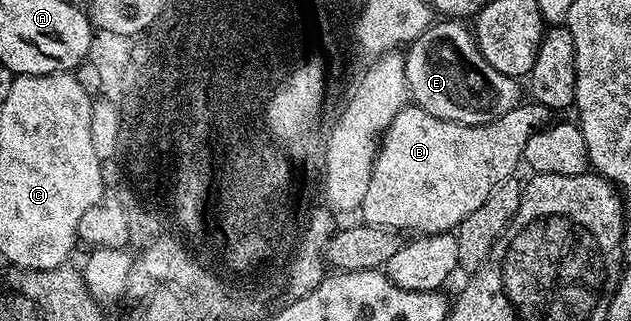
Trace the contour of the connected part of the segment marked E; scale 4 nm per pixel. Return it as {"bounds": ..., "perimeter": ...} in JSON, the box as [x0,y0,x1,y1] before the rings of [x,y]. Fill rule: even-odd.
{"bounds":[403,19,521,125],"perimeter":[[[440,19],[433,23],[424,34],[418,35],[407,46],[403,54],[405,63],[405,81],[411,100],[438,119],[453,121],[459,125],[485,125],[521,104],[517,78],[502,75],[486,63],[482,51],[476,45],[473,30],[467,24],[456,19]]]}

